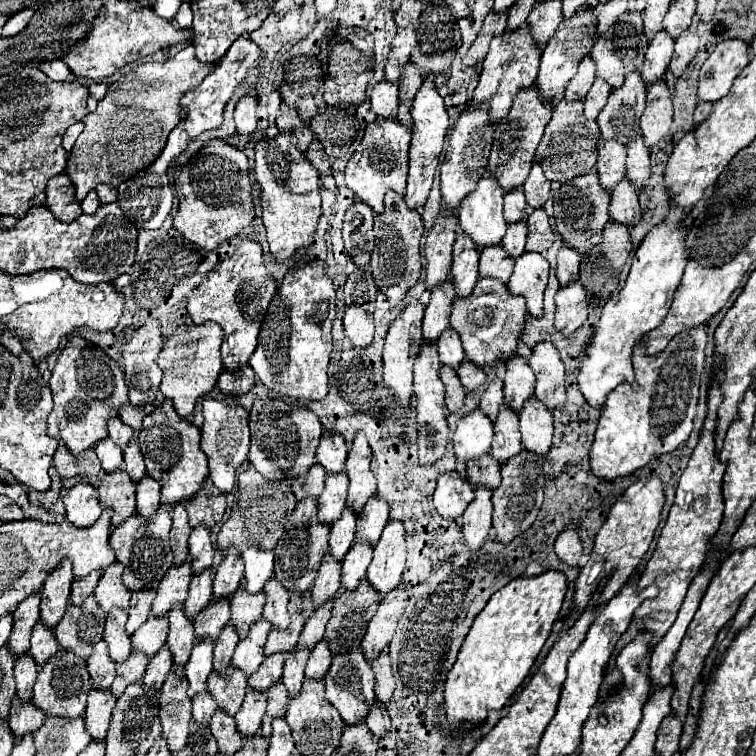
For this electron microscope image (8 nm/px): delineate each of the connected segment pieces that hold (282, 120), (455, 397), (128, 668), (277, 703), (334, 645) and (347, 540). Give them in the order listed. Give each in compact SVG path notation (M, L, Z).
M286 104L280 106L278 118L276 118L276 126L278 126L280 132L292 132L292 134L296 136L296 140L298 140L298 150L300 150L300 152L306 152L306 150L308 150L314 134L312 134L312 130L308 128L308 124L304 124L304 122L298 118L298 114L296 114L296 110L294 110L292 106L286 106Z
M442 366L440 368L440 378L442 378L444 388L446 388L446 408L450 412L458 412L464 406L466 392L460 386L460 380L458 380L456 370L452 370L450 366Z
M132 652L130 658L122 664L116 664L116 678L110 686L110 692L120 698L120 694L126 690L128 684L132 682L142 682L144 678L144 672L146 672L146 664L148 664L148 658L140 652Z
M276 682L276 686L272 686L268 690L268 708L266 708L266 716L262 720L262 736L270 738L270 722L274 718L284 718L284 710L288 706L288 692L282 686L282 682Z
M360 582L356 590L344 592L334 600L332 616L324 632L324 640L330 642L332 656L358 648L378 604L380 596L368 582Z
M344 508L340 520L336 520L330 528L330 554L336 560L342 560L354 542L356 516L350 508Z

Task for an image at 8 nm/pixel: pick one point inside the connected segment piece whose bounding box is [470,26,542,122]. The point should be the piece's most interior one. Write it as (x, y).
(511, 65)

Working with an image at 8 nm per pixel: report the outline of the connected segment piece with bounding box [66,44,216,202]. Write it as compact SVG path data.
M188 44L164 62L140 64L134 72L116 80L98 102L98 108L84 118L84 132L78 136L66 164L66 174L74 184L78 202L100 184L120 186L160 156L168 134L180 124L180 98L216 68L212 62L198 62L194 50L196 48Z

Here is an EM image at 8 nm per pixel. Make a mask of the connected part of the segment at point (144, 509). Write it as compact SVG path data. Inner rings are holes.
M144 476L136 486L136 512L144 518L150 518L160 504L160 484Z

